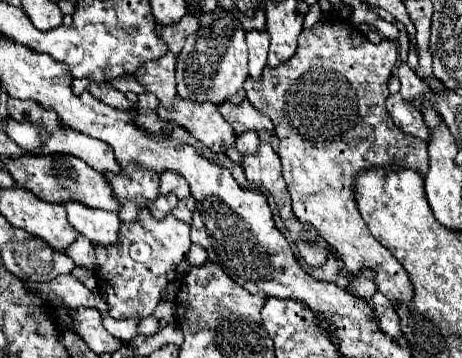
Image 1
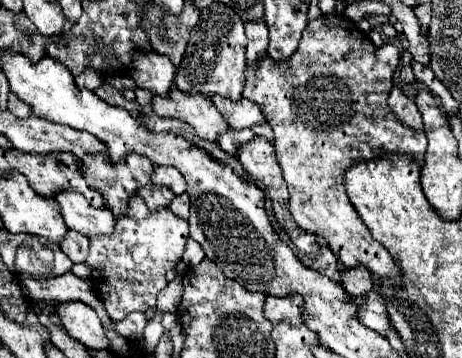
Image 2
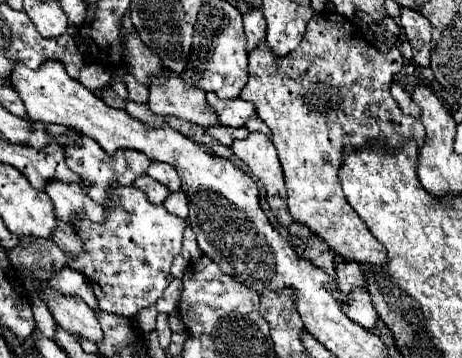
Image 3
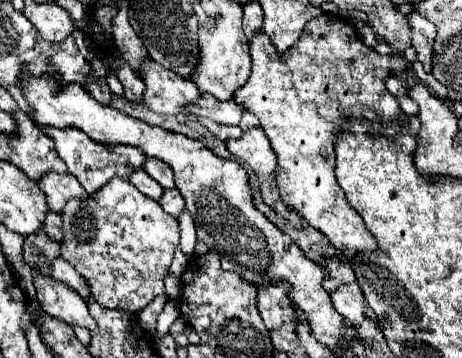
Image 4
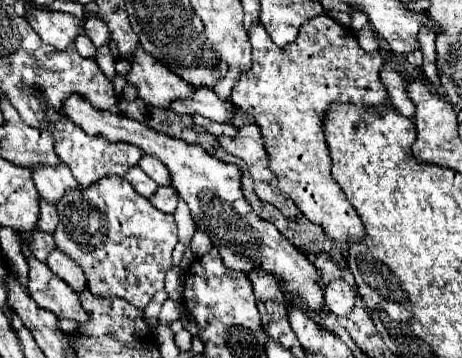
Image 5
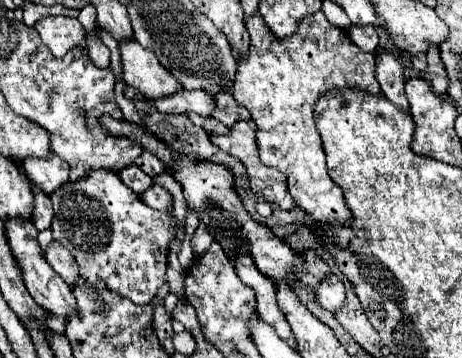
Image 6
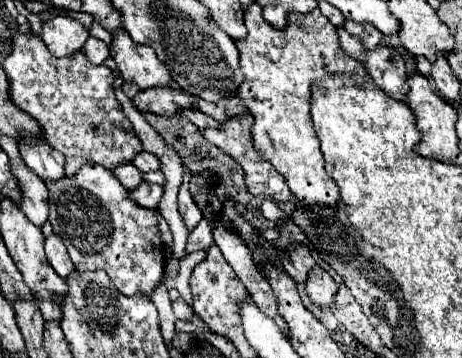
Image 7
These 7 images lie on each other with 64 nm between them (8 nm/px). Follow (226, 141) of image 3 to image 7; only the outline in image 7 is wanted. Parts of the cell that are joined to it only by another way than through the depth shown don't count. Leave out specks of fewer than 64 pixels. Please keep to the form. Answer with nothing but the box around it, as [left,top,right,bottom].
[182,110,220,130]

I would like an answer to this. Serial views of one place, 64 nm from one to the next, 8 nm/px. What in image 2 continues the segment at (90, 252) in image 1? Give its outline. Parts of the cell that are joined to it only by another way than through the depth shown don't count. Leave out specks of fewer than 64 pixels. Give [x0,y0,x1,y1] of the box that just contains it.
[60,230,88,264]

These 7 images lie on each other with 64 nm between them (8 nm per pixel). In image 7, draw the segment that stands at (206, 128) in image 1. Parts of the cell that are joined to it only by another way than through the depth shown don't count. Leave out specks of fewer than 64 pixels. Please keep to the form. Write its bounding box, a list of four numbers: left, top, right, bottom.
[110,30,172,90]

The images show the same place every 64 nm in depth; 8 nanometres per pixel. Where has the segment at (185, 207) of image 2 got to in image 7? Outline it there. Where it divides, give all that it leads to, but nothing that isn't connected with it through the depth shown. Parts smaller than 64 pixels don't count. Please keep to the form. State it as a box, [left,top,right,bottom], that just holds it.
[130,182,164,208]

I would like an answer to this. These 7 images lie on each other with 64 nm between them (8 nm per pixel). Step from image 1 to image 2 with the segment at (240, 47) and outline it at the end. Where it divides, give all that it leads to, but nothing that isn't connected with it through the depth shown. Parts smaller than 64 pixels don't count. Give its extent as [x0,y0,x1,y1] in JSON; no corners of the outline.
[176,2,246,102]

